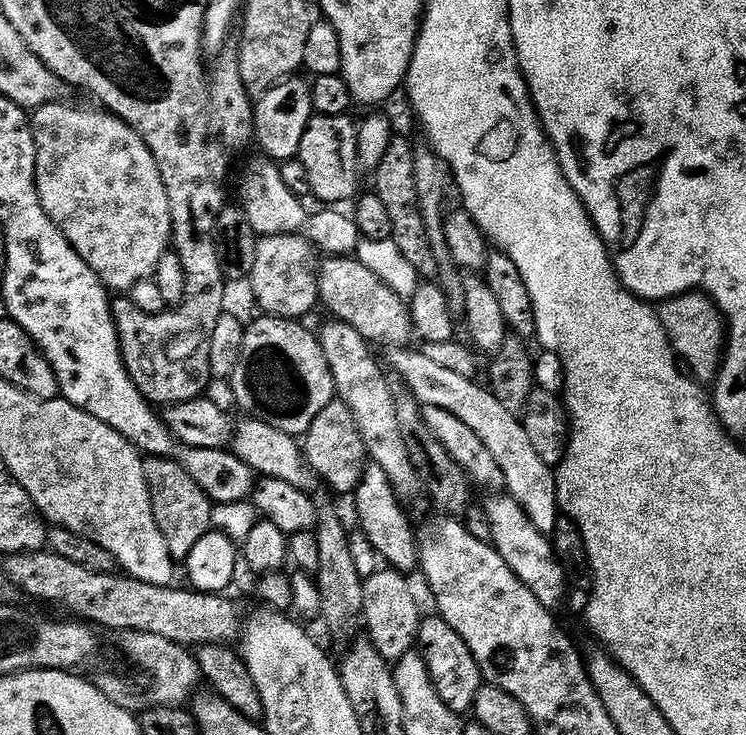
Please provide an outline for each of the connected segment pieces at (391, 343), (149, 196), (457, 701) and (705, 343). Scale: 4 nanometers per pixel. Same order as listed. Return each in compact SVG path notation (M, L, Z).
M341 256L325 259L319 265L318 282L321 305L326 306L335 319L354 327L354 330L357 330L358 334L362 334L362 338L366 338L370 345L381 344L382 349L389 350L405 347L409 343L407 340L413 339L412 313L406 300L386 286L373 270L368 270L357 258Z
M57 102L55 104L43 104L40 108L31 113L32 133L36 139L36 185L38 186L38 198L42 202L42 210L58 227L62 234L78 250L78 254L98 274L98 278L104 283L105 288L116 294L128 294L134 285L143 280L155 277L158 262L170 251L172 243L172 219L170 218L170 198L166 194L166 186L162 182L160 167L156 161L156 156L150 154L148 143L143 136L138 135L125 120L119 116L112 115L107 110L95 112L92 108L75 108L72 104Z
M438 614L425 615L420 622L418 652L423 656L423 664L430 670L430 679L438 690L438 698L450 706L458 714L472 711L472 703L482 686L482 677L478 662L474 662L474 654L470 654L470 646L462 642L462 634L450 626Z
M684 293L657 307L657 316L666 330L673 351L681 361L686 360L693 379L702 386L713 385L719 376L719 365L726 346L726 322L720 309L704 293Z

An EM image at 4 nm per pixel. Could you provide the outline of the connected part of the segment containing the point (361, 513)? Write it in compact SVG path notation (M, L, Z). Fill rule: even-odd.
M369 463L365 467L364 477L356 487L354 499L356 499L356 516L360 519L359 531L364 532L369 538L381 561L403 574L411 574L412 571L415 573L420 562L418 536L414 528L412 532L412 524L408 521L403 506L400 505L403 504L401 497L397 496L382 466Z

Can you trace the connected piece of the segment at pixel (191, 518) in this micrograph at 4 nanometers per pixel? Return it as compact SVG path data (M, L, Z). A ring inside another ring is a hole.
M153 456L144 460L144 470L148 473L154 518L158 522L158 530L162 530L162 538L166 538L166 550L170 550L173 560L184 562L203 536L213 531L213 502L202 486L198 486L198 482L173 460Z

